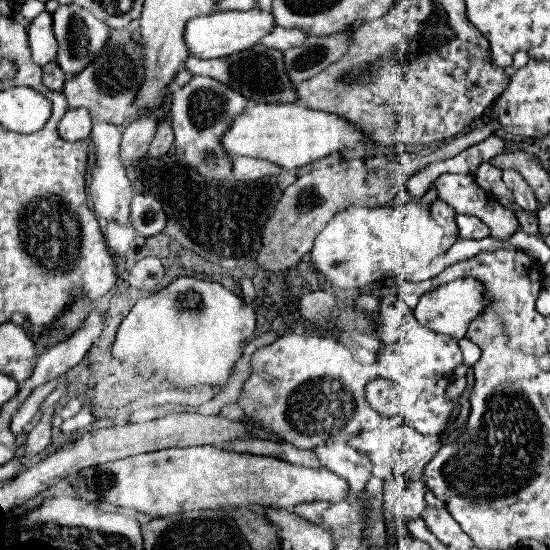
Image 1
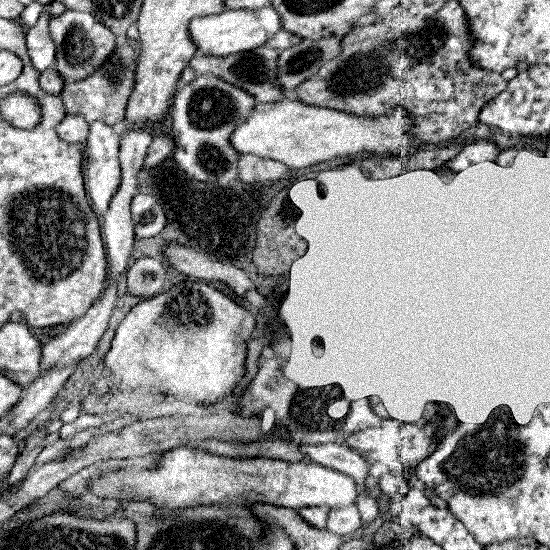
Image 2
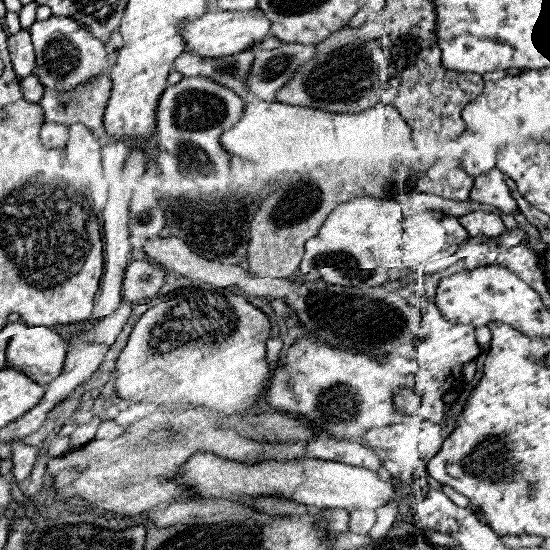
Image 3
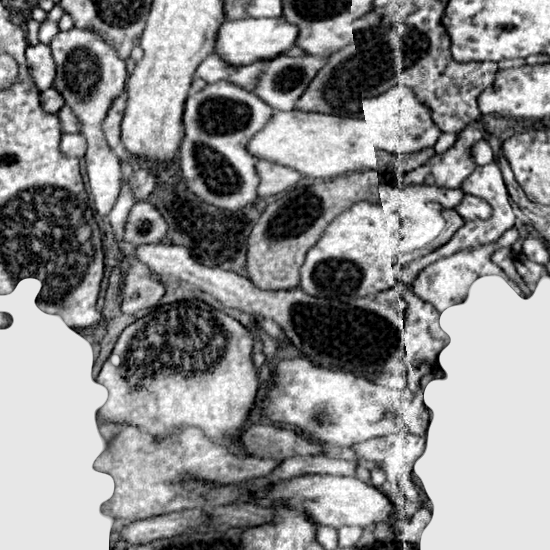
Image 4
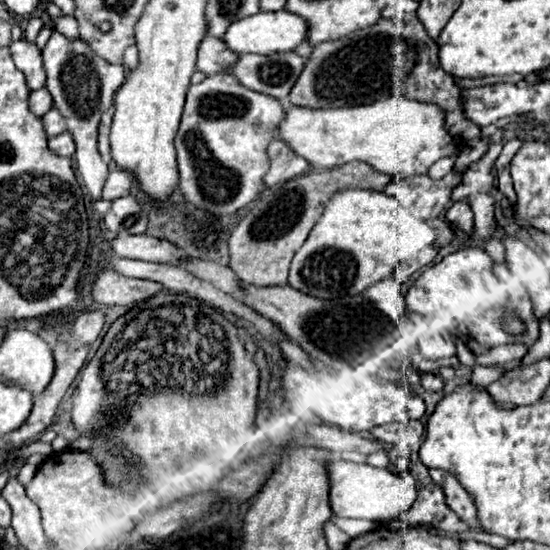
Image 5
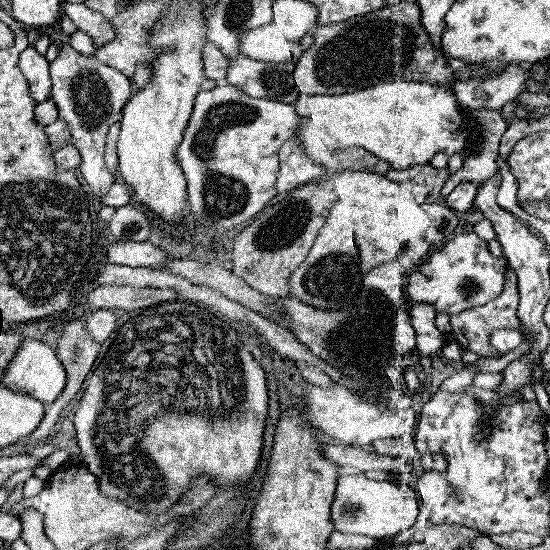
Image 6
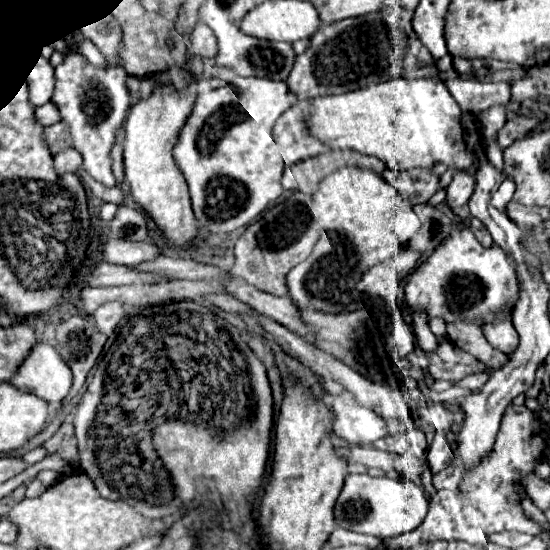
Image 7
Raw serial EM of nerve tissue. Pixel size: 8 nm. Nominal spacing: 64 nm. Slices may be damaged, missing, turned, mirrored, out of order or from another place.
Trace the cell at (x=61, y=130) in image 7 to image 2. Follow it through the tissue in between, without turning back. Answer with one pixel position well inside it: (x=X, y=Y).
(x=104, y=96)

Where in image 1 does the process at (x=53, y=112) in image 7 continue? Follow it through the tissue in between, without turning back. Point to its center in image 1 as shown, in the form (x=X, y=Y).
(x=53, y=79)

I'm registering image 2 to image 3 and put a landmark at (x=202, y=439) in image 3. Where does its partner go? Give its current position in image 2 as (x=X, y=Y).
(x=184, y=441)

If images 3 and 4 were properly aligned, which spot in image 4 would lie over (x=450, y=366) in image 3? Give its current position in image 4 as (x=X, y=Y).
(x=429, y=358)

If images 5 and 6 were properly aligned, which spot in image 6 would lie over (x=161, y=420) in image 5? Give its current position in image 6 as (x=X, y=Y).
(x=168, y=428)

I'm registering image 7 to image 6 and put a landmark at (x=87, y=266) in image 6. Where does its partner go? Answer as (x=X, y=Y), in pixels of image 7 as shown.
(x=90, y=265)

